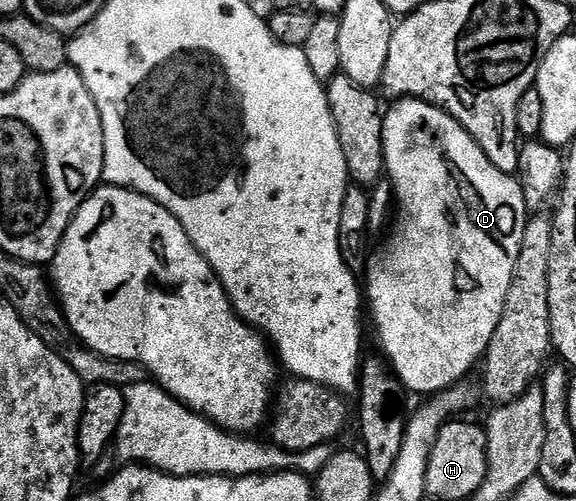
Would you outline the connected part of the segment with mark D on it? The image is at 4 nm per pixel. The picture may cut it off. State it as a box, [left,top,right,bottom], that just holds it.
[366,98,530,394]

